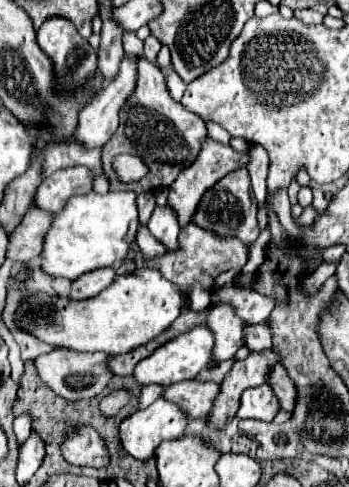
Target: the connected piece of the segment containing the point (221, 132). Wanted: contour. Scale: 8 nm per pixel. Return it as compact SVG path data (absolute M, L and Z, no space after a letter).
M208 120L205 122L208 136L217 140L217 142L221 142L222 144L229 145L229 140L231 138L230 134L219 126L217 123L213 122L212 120Z

